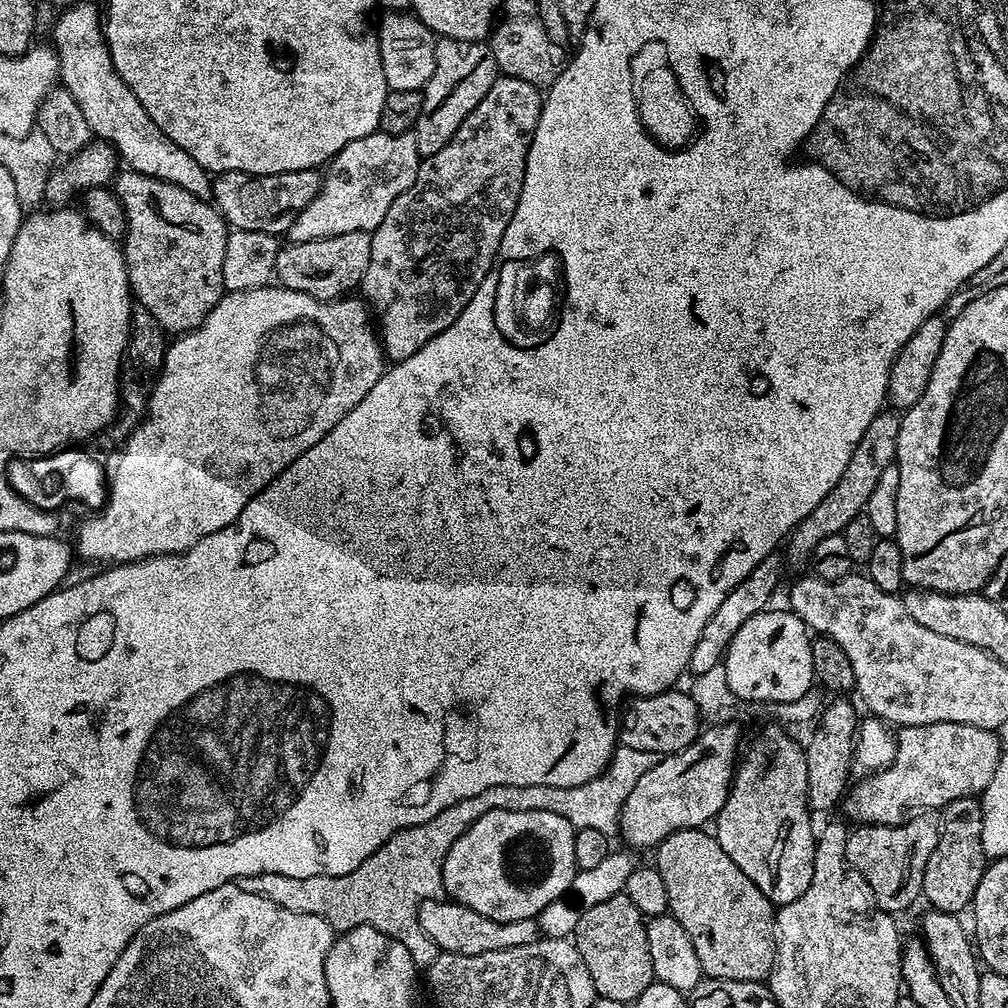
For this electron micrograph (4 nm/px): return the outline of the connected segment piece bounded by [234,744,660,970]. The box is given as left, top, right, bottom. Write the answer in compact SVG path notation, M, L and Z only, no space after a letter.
M620 744L617 745L617 748L612 754L610 763L608 763L604 771L594 779L591 779L590 782L582 783L581 786L490 786L490 790L482 790L482 794L474 794L474 798L462 798L462 802L454 802L454 806L446 806L437 816L430 818L426 822L422 822L418 826L410 826L409 828L404 828L401 832L396 832L391 836L391 838L389 838L389 840L387 840L386 843L380 845L378 850L374 850L374 854L370 854L370 858L366 858L359 864L359 866L357 866L357 868L350 870L350 874L346 874L345 876L315 876L314 878L306 878L303 880L302 878L286 878L282 874L258 874L257 876L240 876L236 881L234 881L234 883L242 890L246 890L246 894L258 894L262 898L266 898L270 902L274 902L286 910L294 910L295 912L301 912L302 914L314 914L318 918L322 918L326 921L337 933L349 932L351 928L357 928L358 926L374 926L374 930L386 934L392 940L402 942L402 946L406 946L406 950L410 950L410 958L416 963L417 969L424 970L427 969L428 965L434 962L434 958L438 954L438 949L434 941L424 933L420 923L416 921L416 909L420 907L420 903L423 900L438 900L445 895L444 879L440 872L444 868L444 859L446 858L446 854L450 850L450 846L454 846L454 842L458 842L460 835L462 835L462 833L464 833L474 822L478 822L478 818L482 818L482 814L493 812L494 810L546 810L547 812L558 814L559 817L566 818L575 829L582 828L600 830L602 833L606 833L610 836L619 829L620 812L622 806L626 802L627 795L630 794L630 791L634 790L634 785L638 782L639 778L642 778L642 776L646 774L647 770L650 770L651 767L657 764L659 757L659 753L657 752L640 752Z

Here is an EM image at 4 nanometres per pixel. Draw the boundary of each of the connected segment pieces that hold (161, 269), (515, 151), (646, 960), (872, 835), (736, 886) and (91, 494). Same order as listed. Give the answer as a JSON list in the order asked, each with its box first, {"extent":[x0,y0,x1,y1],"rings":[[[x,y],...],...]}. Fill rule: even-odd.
[{"extent":[114,170,230,333],"rings":[[[124,170],[114,181],[114,191],[126,210],[126,234],[122,237],[128,286],[135,303],[150,310],[158,318],[165,333],[192,332],[204,321],[206,314],[225,295],[222,282],[222,258],[226,258],[226,242],[230,225],[207,199],[182,190],[174,182],[150,178],[141,172]]]},{"extent":[358,75,544,362],"rings":[[[497,75],[494,86],[490,86],[490,90],[486,90],[486,98],[482,98],[482,102],[478,102],[478,106],[474,106],[474,110],[470,110],[470,114],[466,114],[466,122],[462,122],[462,126],[458,126],[454,138],[450,138],[450,142],[446,142],[446,146],[442,146],[442,150],[438,150],[438,154],[421,159],[420,169],[414,182],[402,194],[398,194],[398,198],[394,198],[390,210],[386,210],[386,218],[382,218],[379,226],[372,231],[369,265],[366,266],[364,277],[358,288],[360,292],[364,291],[362,293],[363,299],[366,301],[371,315],[378,321],[378,335],[385,357],[389,361],[399,362],[410,358],[410,354],[418,354],[418,350],[422,350],[422,346],[426,346],[426,342],[430,342],[430,338],[442,334],[442,330],[446,330],[455,322],[458,314],[462,314],[462,310],[470,302],[470,298],[474,298],[478,286],[482,286],[486,274],[492,269],[492,263],[496,261],[496,255],[502,242],[502,234],[506,234],[506,226],[510,226],[510,218],[514,218],[514,210],[518,206],[518,198],[522,194],[522,182],[524,181],[530,142],[534,138],[534,130],[538,126],[538,118],[543,105],[544,96],[541,89],[535,88],[530,82],[522,82],[522,78]]]},{"extent":[574,892,654,1006],"rings":[[[625,892],[606,898],[606,902],[598,902],[598,906],[590,906],[590,910],[578,918],[574,943],[578,954],[582,954],[582,962],[586,962],[586,970],[590,970],[590,978],[594,978],[594,990],[599,999],[628,1006],[639,998],[646,986],[654,983],[650,946],[646,943],[646,918]]]},{"extent":[846,814,940,912],"rings":[[[916,814],[899,824],[866,824],[849,831],[846,860],[870,886],[876,904],[884,912],[904,912],[924,891],[924,871],[934,846],[938,846],[940,821],[932,814]]]},{"extent":[654,828,776,981],"rings":[[[683,828],[654,849],[654,867],[666,886],[668,912],[690,934],[704,976],[713,980],[767,981],[776,961],[774,905],[730,862],[715,835],[704,828]]]},{"extent":[7,446,107,512],"rings":[[[68,446],[45,457],[14,458],[7,466],[7,480],[17,495],[44,511],[57,510],[66,498],[84,504],[92,512],[98,512],[107,500],[107,473],[101,463],[99,465],[96,459],[78,449],[76,446]],[[52,477],[57,480],[56,488],[47,494],[44,490],[49,488]]]}]

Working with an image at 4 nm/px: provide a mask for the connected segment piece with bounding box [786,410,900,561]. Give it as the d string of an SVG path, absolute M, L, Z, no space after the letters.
M892 410L880 411L874 422L866 426L866 434L862 442L858 442L854 454L850 454L850 463L847 464L842 478L838 478L834 490L830 490L830 494L826 494L826 498L822 498L822 502L814 506L810 514L806 514L804 521L792 529L792 534L786 541L786 549L788 548L786 556L789 561L804 560L808 555L811 557L816 551L818 542L822 542L822 538L841 535L844 527L854 517L863 513L866 502L870 502L870 493L878 483L878 478L886 470L886 466L896 463L899 429L900 416Z

